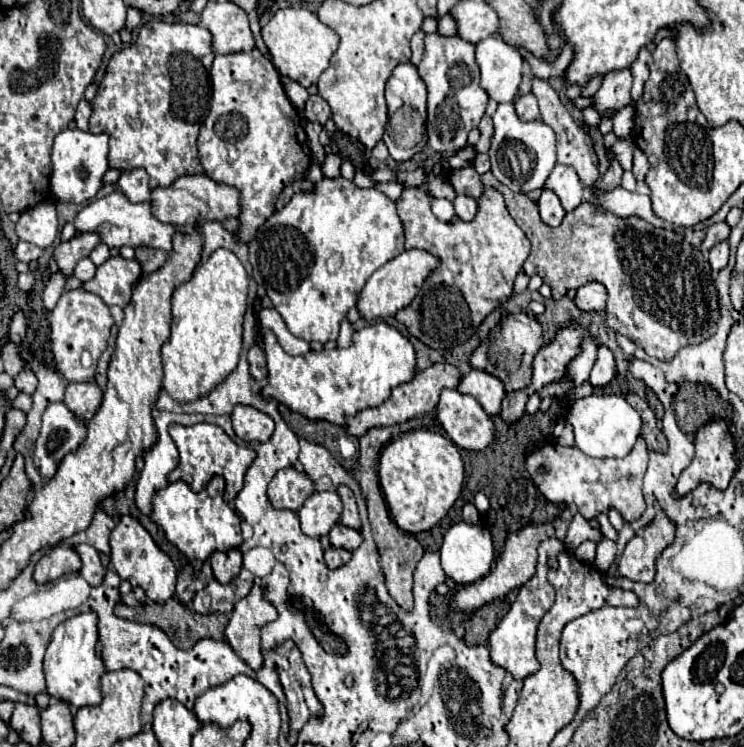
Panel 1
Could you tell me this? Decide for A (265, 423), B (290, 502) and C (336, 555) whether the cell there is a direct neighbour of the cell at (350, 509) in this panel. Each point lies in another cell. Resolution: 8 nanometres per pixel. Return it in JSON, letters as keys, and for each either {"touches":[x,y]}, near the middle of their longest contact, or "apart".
{"A":"apart","B":"apart","C":"apart"}

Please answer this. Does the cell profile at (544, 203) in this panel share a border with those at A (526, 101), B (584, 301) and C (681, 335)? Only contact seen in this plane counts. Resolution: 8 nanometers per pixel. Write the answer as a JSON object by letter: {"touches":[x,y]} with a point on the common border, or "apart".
{"A":"apart","B":"apart","C":{"touches":[544,221]}}

